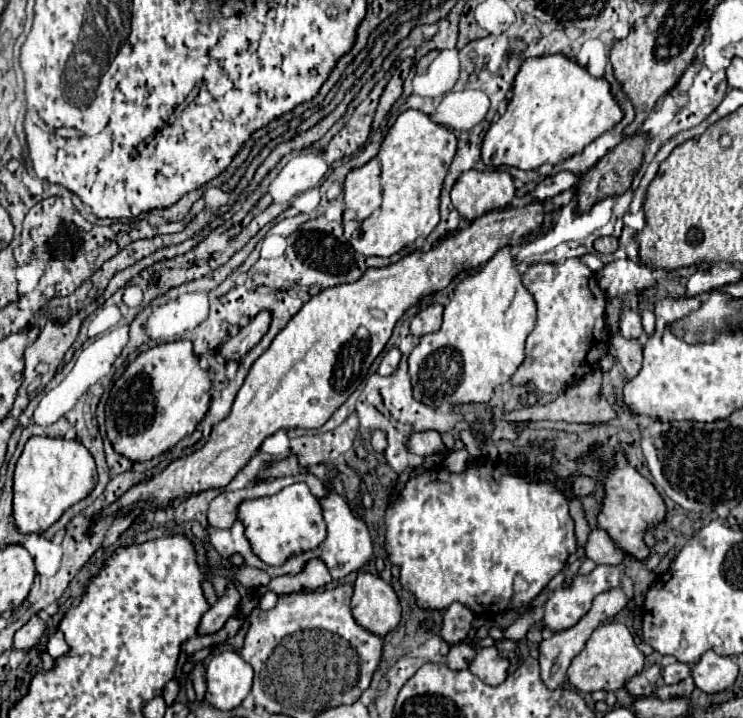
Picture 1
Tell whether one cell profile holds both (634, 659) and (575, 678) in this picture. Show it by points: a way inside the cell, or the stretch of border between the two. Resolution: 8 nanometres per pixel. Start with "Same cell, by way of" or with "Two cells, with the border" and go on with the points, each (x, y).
Same cell, by way of (604, 672)

